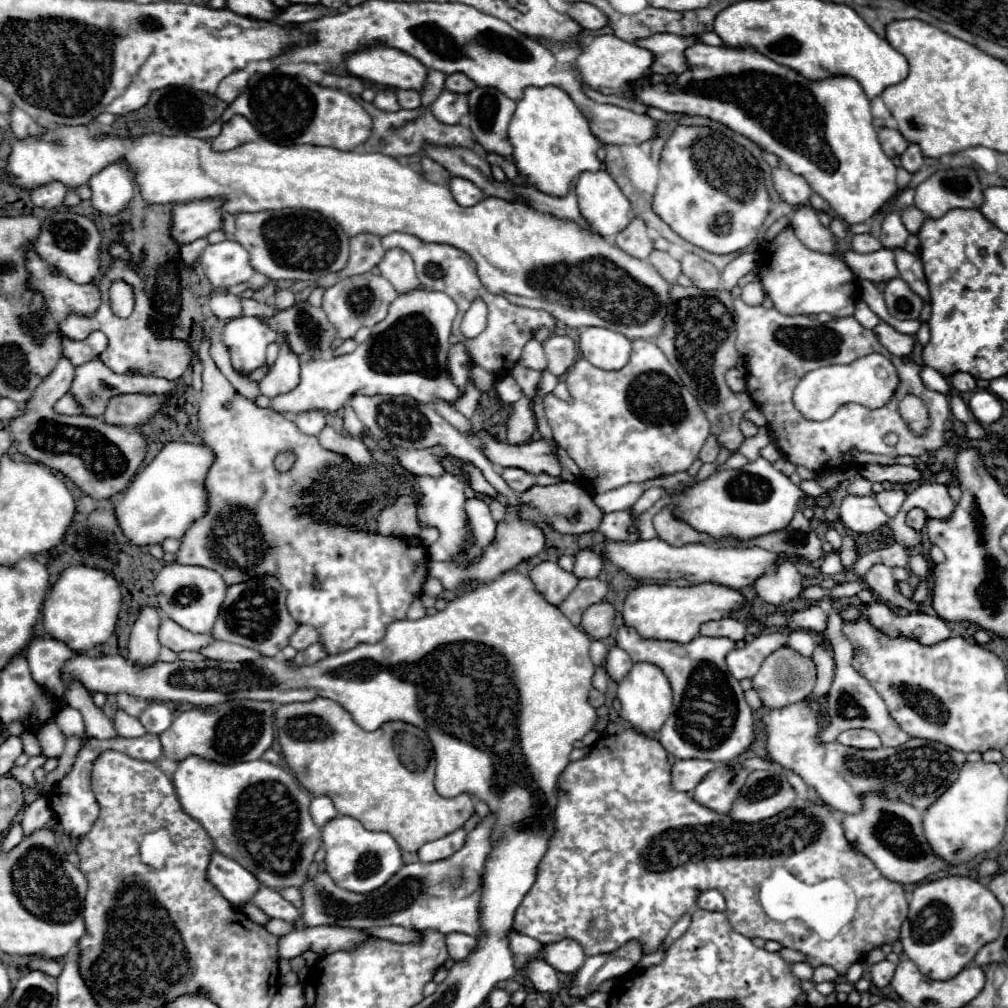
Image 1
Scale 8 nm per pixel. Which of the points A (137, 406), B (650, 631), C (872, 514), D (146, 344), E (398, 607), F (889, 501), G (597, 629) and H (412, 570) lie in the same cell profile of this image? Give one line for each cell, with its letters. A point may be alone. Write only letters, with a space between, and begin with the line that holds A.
A
B
C
D
E H
F
G

